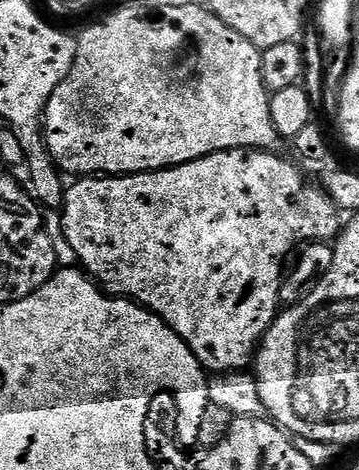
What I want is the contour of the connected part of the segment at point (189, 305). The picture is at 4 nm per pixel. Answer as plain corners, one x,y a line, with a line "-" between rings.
226,150
180,166
171,166
168,170
151,170
148,174
80,177
72,181
75,182
72,186
70,183
66,187
63,195
61,228
65,232
65,240
69,240
69,248
73,248
78,265
100,287
106,288
112,295
130,298
151,313
157,314
159,319
191,349
204,371
215,376
246,371
254,363
255,352
259,349
259,344
263,341
275,315
281,309
279,289
283,283
285,263
298,247
309,242
330,243
341,233
339,207
328,196
322,185
315,183
314,186
313,183
306,182
311,180
305,177
304,171
290,157
288,158
282,158
279,152
270,150

